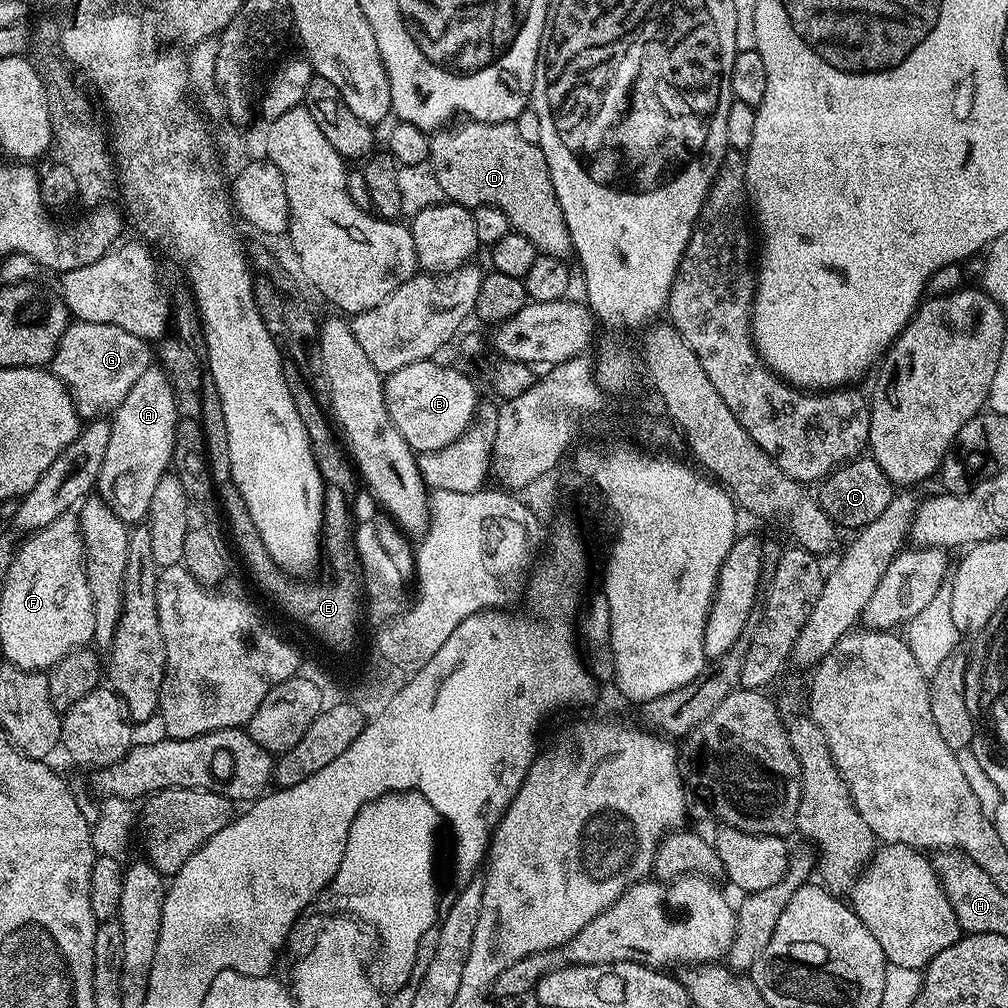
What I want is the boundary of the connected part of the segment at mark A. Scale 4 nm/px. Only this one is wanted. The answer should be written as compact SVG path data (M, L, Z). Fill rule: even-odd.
M159 366L142 370L138 382L130 386L130 394L111 413L112 429L101 464L98 496L122 523L136 526L147 517L154 486L172 463L177 419L174 390Z

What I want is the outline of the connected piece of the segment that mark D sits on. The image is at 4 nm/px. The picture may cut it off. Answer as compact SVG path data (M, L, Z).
M465 119L457 128L436 130L431 133L428 163L432 165L438 186L442 186L445 197L453 204L464 208L494 206L506 214L511 231L522 234L534 242L537 253L568 260L573 255L570 230L558 206L558 194L554 194L554 182L550 182L550 170L539 144L524 141L518 134L515 123L482 122Z

